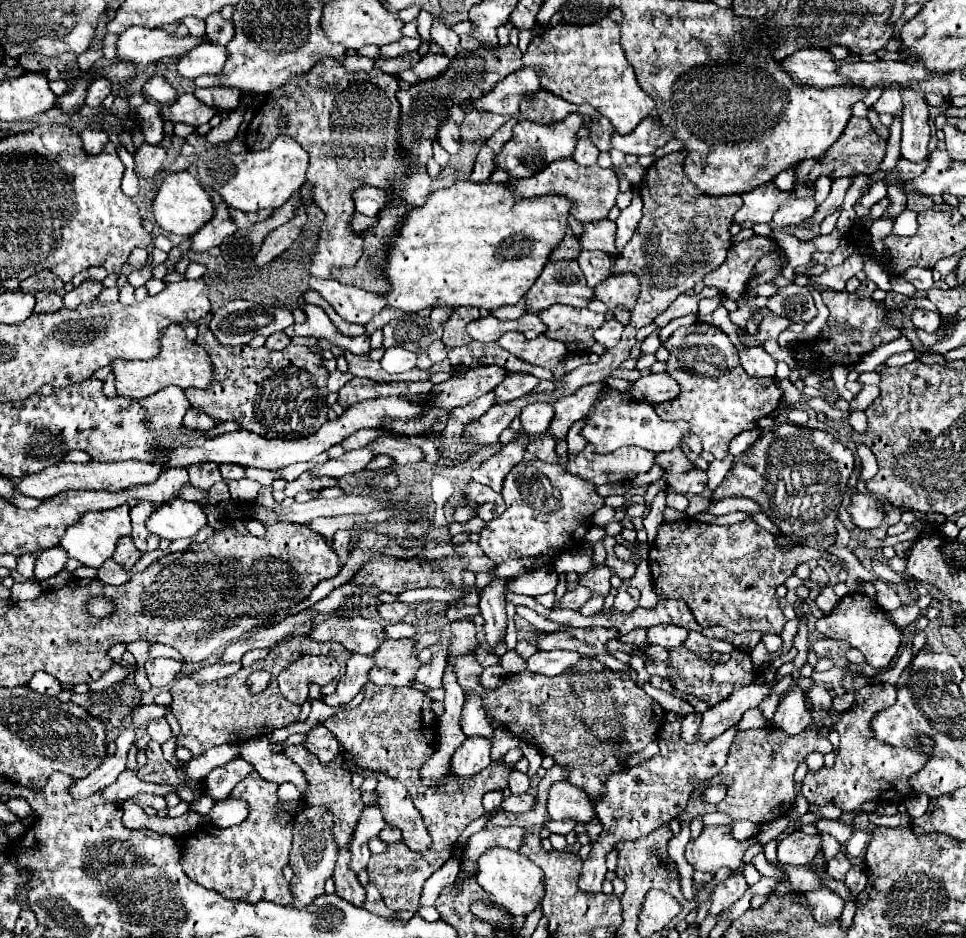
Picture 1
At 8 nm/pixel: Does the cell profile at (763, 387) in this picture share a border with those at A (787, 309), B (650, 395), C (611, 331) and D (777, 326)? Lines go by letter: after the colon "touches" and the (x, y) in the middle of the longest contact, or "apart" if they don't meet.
A: apart
B: touches (678, 391)
C: apart
D: apart

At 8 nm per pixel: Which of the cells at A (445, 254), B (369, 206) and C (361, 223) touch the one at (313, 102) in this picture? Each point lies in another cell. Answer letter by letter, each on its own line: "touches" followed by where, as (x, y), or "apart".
A: touches (425, 202)
B: touches (370, 186)
C: touches (351, 225)

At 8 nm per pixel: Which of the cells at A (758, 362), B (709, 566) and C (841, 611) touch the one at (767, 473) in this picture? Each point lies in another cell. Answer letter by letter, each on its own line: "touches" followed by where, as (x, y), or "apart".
A: apart
B: touches (791, 548)
C: apart

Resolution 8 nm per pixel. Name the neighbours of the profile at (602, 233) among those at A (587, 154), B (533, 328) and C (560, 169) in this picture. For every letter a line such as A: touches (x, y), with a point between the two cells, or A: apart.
A: apart
B: apart
C: touches (595, 220)

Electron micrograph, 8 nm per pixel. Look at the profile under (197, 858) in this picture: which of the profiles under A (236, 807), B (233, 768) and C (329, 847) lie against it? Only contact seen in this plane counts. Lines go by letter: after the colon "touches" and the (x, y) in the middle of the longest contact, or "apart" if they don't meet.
A: touches (237, 824)
B: touches (238, 782)
C: touches (291, 840)

